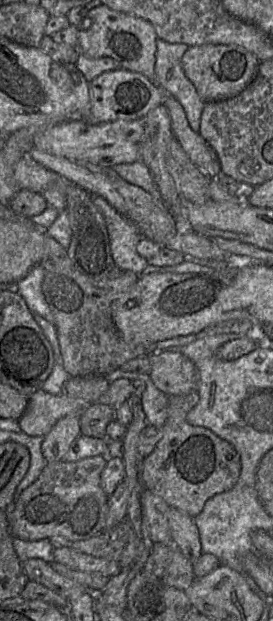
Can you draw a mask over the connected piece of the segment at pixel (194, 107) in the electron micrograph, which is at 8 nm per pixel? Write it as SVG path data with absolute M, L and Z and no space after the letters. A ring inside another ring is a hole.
M157 39L155 82L180 102L190 127L199 133L201 115L206 103L182 68L181 60L189 47L184 43L169 43Z

